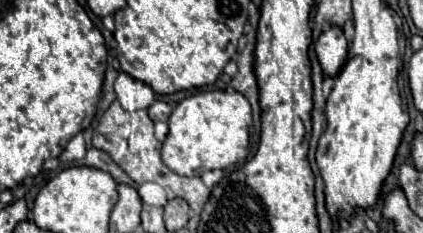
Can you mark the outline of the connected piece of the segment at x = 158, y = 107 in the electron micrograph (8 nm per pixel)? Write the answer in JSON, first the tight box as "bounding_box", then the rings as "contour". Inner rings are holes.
{"bounding_box":[149,101,171,121],"contour":[[[155,101],[151,107],[149,107],[149,117],[153,121],[167,121],[169,115],[171,115],[171,105],[165,103],[165,101]]]}

